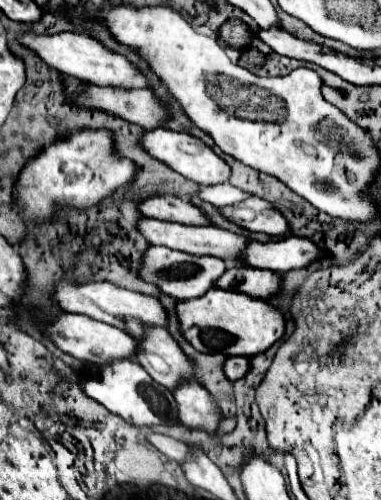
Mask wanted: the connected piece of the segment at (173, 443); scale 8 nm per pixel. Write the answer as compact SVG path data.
M147 433L145 441L153 443L155 449L163 451L163 455L167 455L169 459L175 459L177 463L181 463L185 459L185 455L189 453L189 447L183 441L177 441L173 437L167 435L159 435L159 433Z

